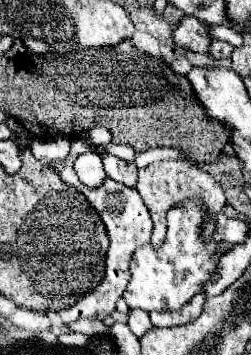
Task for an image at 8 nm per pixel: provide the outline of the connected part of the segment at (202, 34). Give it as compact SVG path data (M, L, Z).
M186 16L178 24L178 28L174 30L174 42L176 42L178 48L186 48L186 50L192 50L192 52L208 54L212 38L210 38L208 26L202 20L198 20L194 16Z

